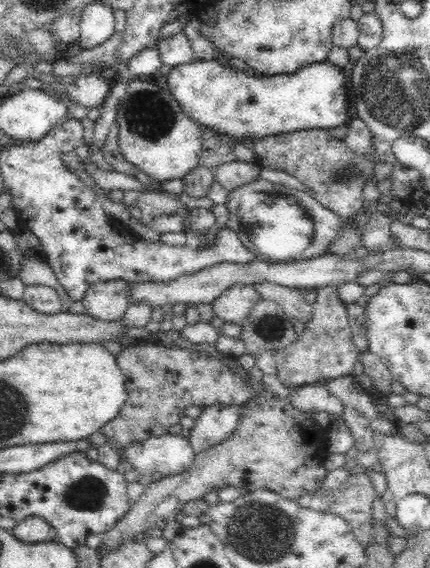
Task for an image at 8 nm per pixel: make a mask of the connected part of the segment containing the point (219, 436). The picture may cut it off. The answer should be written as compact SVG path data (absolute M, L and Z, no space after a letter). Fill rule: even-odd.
M214 404L204 407L194 419L187 440L195 455L226 441L240 421L240 406Z

